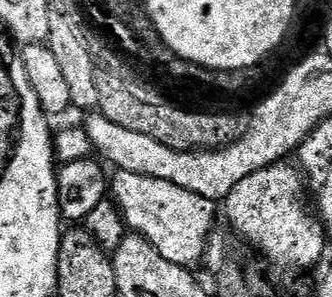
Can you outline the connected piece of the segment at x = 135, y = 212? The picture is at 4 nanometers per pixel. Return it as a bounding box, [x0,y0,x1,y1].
[110,170,218,268]

